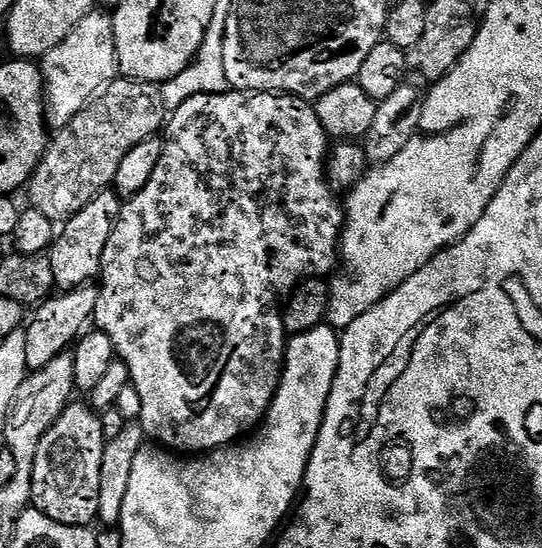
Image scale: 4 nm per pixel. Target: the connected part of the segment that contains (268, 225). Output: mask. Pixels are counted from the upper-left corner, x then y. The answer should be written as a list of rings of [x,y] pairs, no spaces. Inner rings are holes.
[[[230,91],[228,93],[208,93],[207,95],[195,95],[187,99],[178,109],[172,110],[171,116],[167,121],[167,133],[169,137],[165,141],[165,150],[159,159],[159,167],[155,167],[155,175],[135,196],[128,198],[122,204],[121,214],[117,220],[115,231],[111,239],[107,239],[107,251],[103,251],[103,263],[101,264],[101,275],[99,278],[99,303],[95,307],[92,320],[96,328],[102,333],[108,334],[113,340],[113,346],[117,348],[117,357],[125,361],[129,367],[129,376],[133,388],[139,391],[141,396],[141,415],[140,424],[144,425],[145,432],[154,442],[168,447],[173,451],[184,451],[189,455],[204,455],[214,449],[223,449],[227,445],[234,444],[246,435],[252,434],[265,420],[265,414],[273,405],[273,397],[277,394],[278,387],[281,386],[281,374],[285,371],[285,349],[287,346],[287,330],[285,327],[285,314],[283,306],[293,290],[306,279],[325,279],[330,275],[329,272],[339,265],[339,250],[341,248],[341,238],[347,220],[346,210],[337,202],[337,197],[333,194],[333,189],[329,186],[327,176],[327,154],[331,149],[331,141],[325,132],[323,123],[319,119],[316,108],[308,100],[292,96],[288,93],[254,93],[252,91]]]

